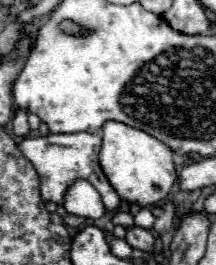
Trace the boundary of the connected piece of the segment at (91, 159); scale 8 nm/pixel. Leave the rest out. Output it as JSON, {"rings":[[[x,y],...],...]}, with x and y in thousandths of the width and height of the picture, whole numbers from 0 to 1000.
{"rings":[[[343,498],[343,506],[222,506],[222,513],[130,513],[102,528],[93,543],[93,574],[111,581],[120,604],[139,604],[194,679],[185,725],[204,755],[231,755],[250,770],[287,770],[296,762],[296,725],[315,717],[315,702],[361,679],[389,672],[407,679],[472,740],[472,762],[491,777],[500,800],[546,792],[556,777],[556,740],[537,732],[537,717],[509,702],[500,672],[481,664],[463,619],[454,619],[454,574],[463,574],[463,513],[435,513],[426,498]]]}

